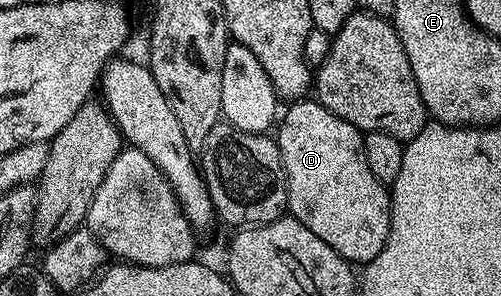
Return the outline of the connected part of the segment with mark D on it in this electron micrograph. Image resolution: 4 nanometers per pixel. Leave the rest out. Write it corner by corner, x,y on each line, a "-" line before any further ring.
318,100
307,101
292,101
277,126
279,155
287,174
287,210
348,262
374,262
391,227
388,187
369,172
360,130
333,116

